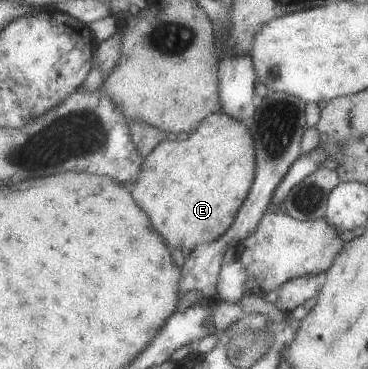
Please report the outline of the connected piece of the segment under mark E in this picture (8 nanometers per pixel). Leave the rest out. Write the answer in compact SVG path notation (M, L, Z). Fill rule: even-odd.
M221 111L211 114L186 140L161 141L148 155L141 178L137 186L133 186L133 194L139 198L139 204L147 214L151 214L151 220L163 238L167 238L173 248L182 247L184 251L191 252L203 244L219 240L231 230L255 180L255 166L255 140L249 132L249 124Z

